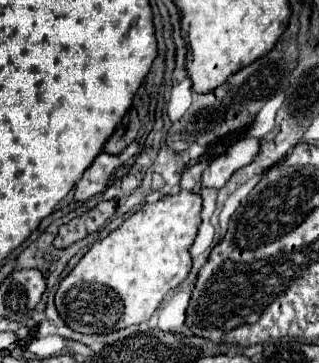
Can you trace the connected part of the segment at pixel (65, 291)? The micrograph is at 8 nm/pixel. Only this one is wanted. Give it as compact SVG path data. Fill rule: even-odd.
M181 190L175 196L165 196L155 204L143 204L117 230L95 242L89 252L63 278L55 292L55 306L63 322L81 334L107 334L133 324L143 324L157 310L161 300L175 290L191 270L189 246L193 244L201 224L201 196Z

